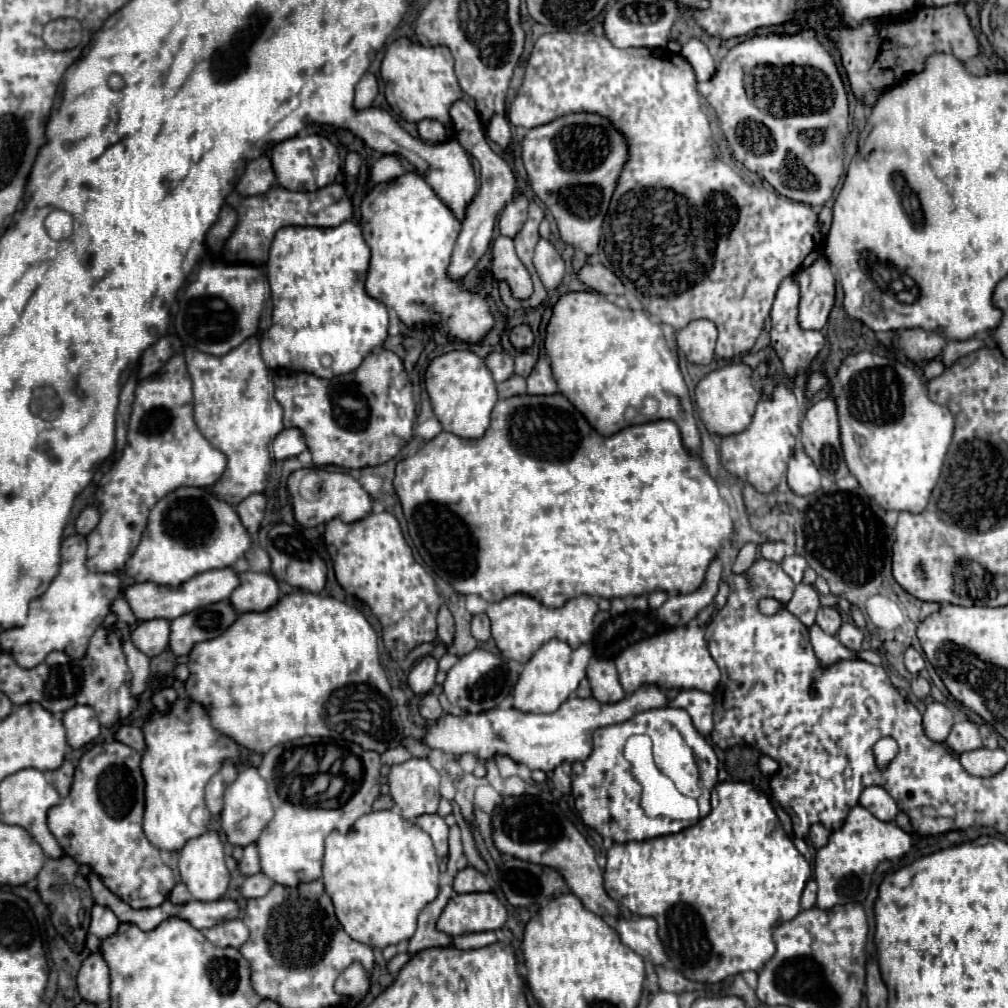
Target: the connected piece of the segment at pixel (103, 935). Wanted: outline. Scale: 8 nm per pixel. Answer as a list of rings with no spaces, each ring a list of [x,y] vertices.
[[[94,905],[92,923],[90,923],[90,933],[92,935],[96,935],[98,939],[108,939],[110,935],[114,935],[118,925],[120,925],[120,921],[116,919],[116,915],[108,907]]]

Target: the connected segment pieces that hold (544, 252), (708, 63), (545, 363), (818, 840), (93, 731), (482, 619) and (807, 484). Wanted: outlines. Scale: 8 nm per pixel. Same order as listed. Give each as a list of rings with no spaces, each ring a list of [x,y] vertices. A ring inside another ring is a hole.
[[[540,239],[534,253],[534,267],[538,271],[540,281],[544,283],[548,291],[554,291],[560,287],[564,279],[564,259],[560,257],[560,253],[550,241]]]
[[[696,37],[690,39],[690,41],[682,47],[680,55],[692,65],[698,81],[706,81],[706,79],[710,79],[710,77],[714,75],[714,59],[712,59],[708,47],[702,45],[700,39],[696,39]]]
[[[542,357],[538,359],[536,367],[532,369],[528,377],[528,393],[530,395],[554,395],[558,391],[558,385],[554,383],[552,371],[550,371],[550,359]]]
[[[812,825],[812,827],[810,827],[808,839],[810,839],[810,843],[812,843],[816,849],[824,847],[824,845],[828,843],[828,837],[830,837],[830,831],[828,831],[826,827],[822,827],[822,825]]]
[[[76,705],[68,709],[62,717],[62,723],[66,727],[66,739],[72,749],[82,749],[84,745],[92,743],[100,733],[96,713],[88,705]]]
[[[478,613],[472,617],[472,635],[478,641],[490,639],[490,619],[486,613]]]
[[[802,449],[788,461],[788,485],[798,495],[810,495],[820,487],[820,471]]]

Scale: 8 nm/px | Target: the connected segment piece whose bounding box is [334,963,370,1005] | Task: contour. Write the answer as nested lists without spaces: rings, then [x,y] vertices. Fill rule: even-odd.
[[[352,963],[346,971],[342,971],[342,975],[338,977],[334,989],[342,995],[350,995],[354,1005],[366,995],[370,983],[368,983],[368,977],[366,977],[366,971],[360,963]]]

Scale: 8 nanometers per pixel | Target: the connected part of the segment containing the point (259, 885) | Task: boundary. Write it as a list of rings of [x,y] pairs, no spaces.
[[[258,873],[258,875],[250,875],[244,879],[244,883],[240,885],[240,893],[244,899],[262,897],[270,891],[272,885],[274,885],[274,881],[270,877],[266,877],[264,873]]]

